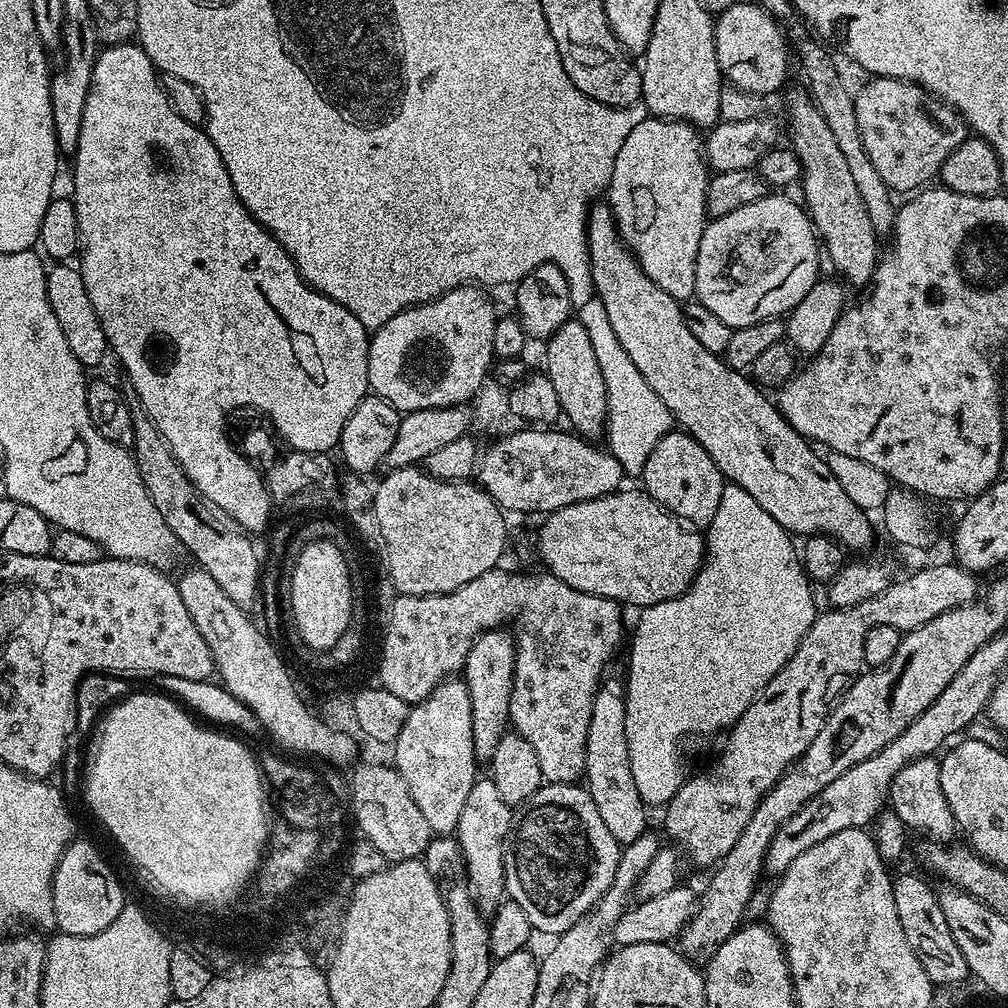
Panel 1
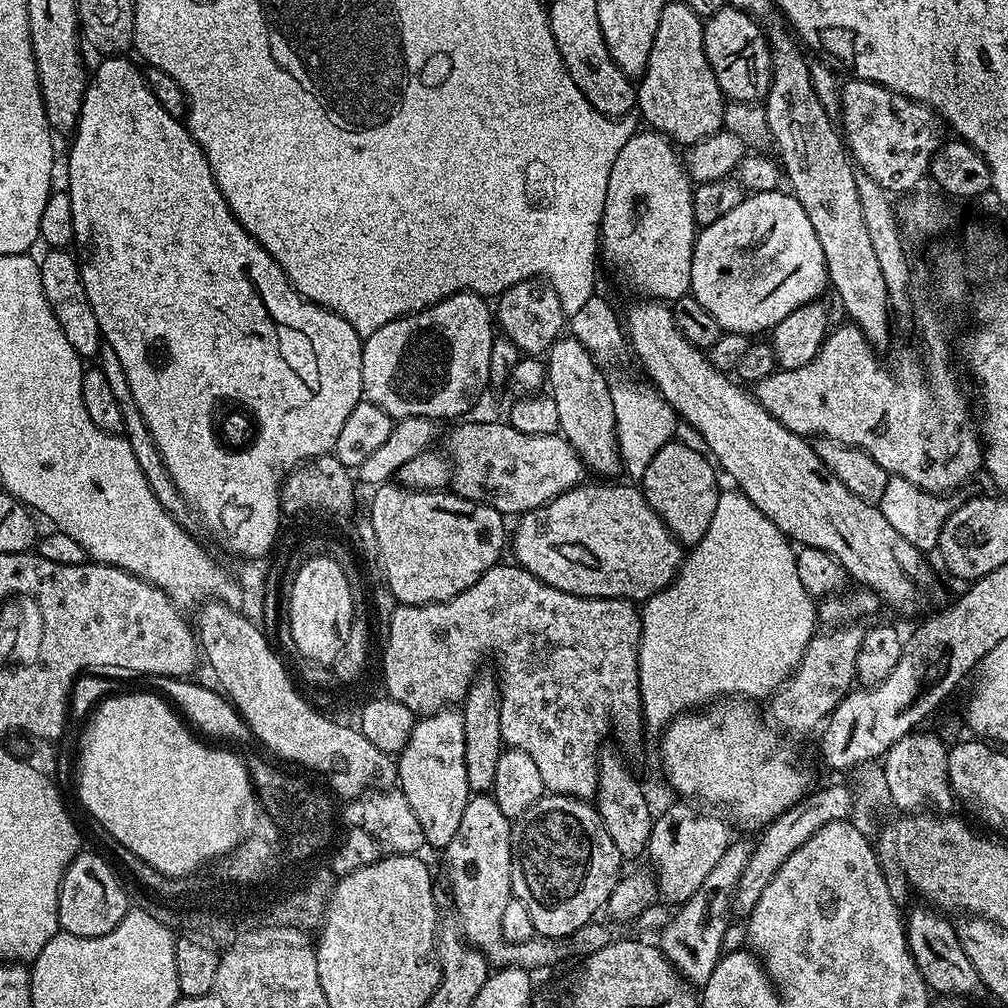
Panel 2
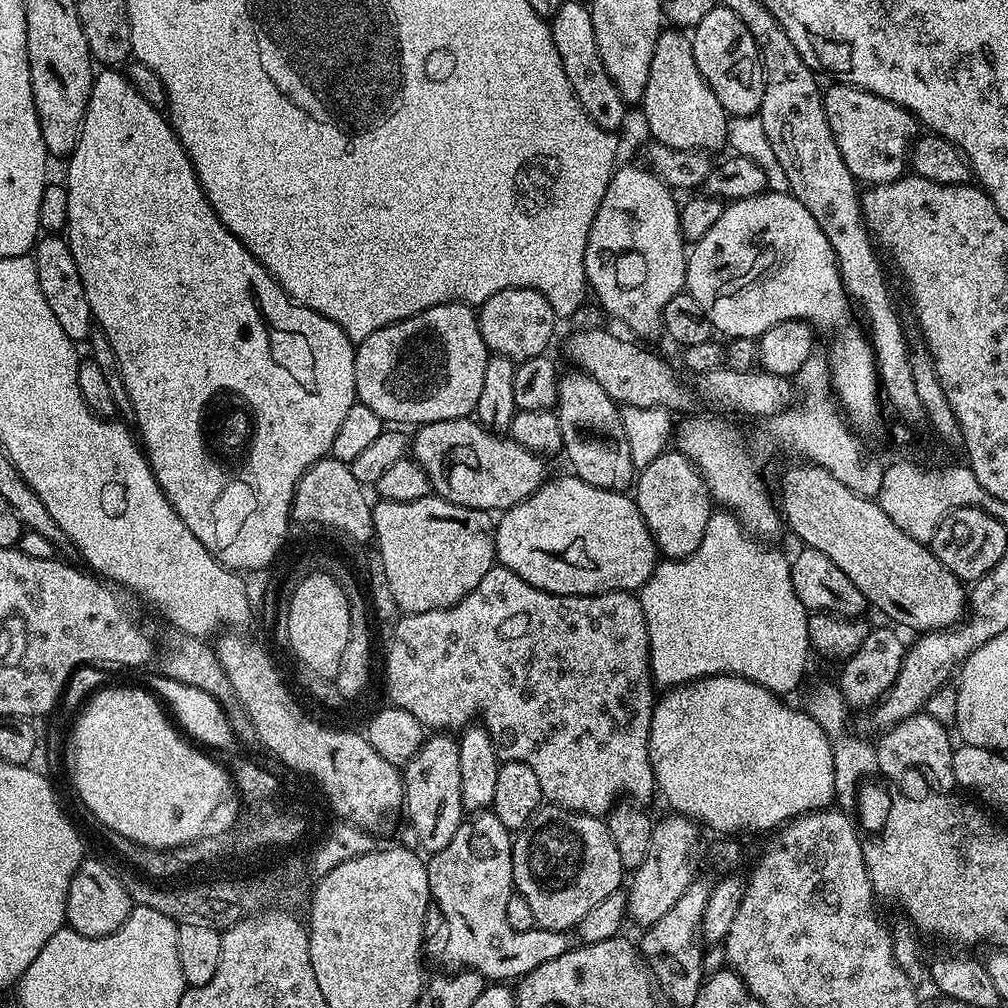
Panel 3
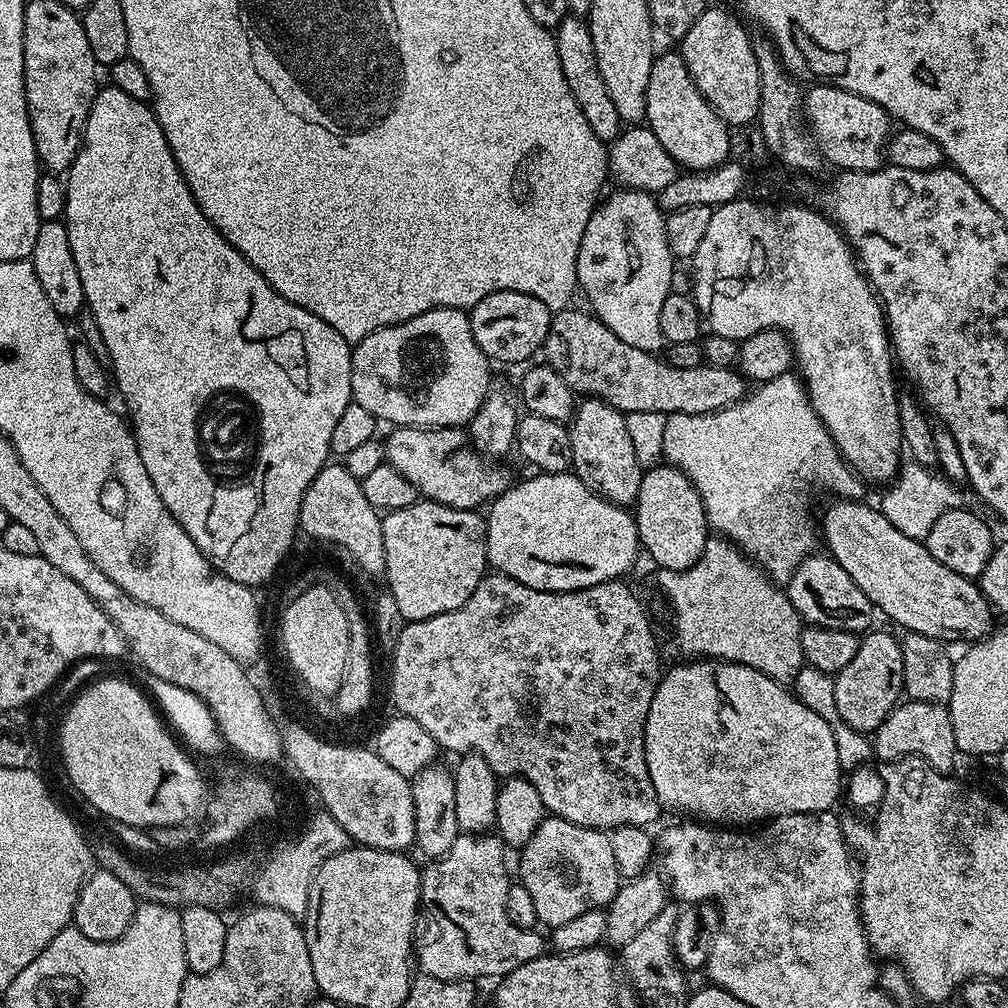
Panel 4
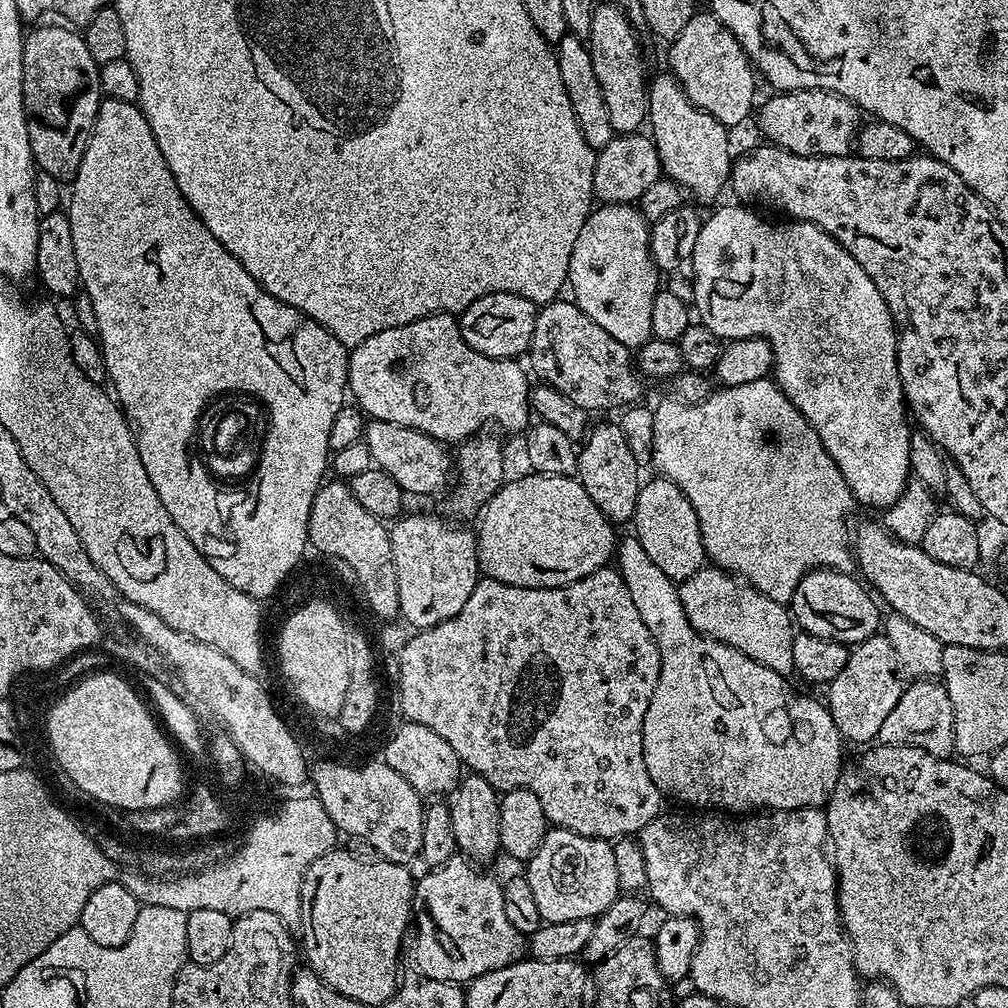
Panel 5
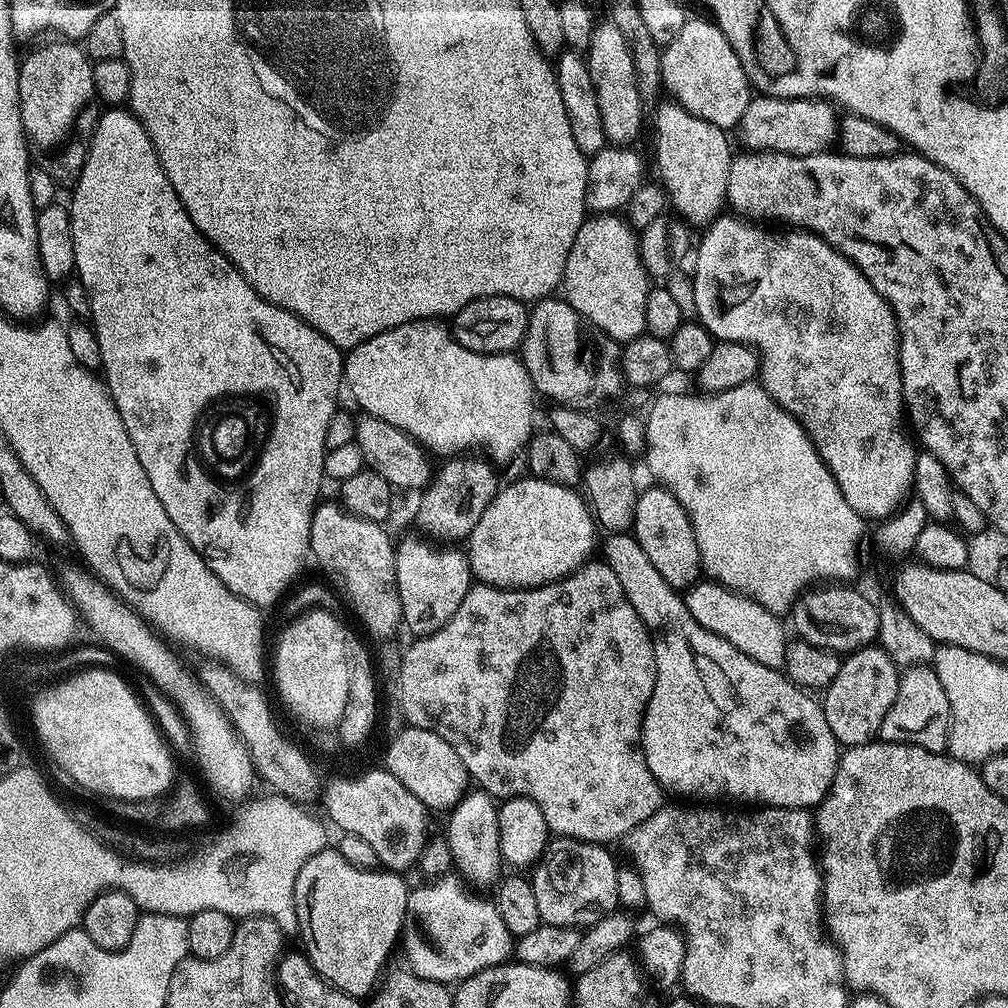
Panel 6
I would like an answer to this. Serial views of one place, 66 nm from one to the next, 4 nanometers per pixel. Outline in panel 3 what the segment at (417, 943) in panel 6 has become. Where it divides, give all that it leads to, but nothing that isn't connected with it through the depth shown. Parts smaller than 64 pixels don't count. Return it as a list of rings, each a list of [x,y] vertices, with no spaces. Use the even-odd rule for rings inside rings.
[[[485,810],[469,815],[458,826],[454,839],[427,857],[431,903],[440,911],[441,920],[440,932],[427,933],[427,959],[445,964],[448,970],[478,972],[488,982],[512,982],[542,962],[562,958],[573,947],[568,932],[551,932],[539,926],[519,932],[506,922],[506,902],[514,894],[513,839],[510,829],[502,826],[491,810]]]

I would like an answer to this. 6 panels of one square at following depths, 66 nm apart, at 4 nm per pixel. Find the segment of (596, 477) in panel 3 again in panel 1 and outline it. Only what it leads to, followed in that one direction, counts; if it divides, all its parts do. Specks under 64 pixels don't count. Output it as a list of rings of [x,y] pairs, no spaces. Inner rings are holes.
[[[569,318],[553,336],[548,337],[546,347],[548,353],[544,356],[543,367],[558,394],[563,419],[572,423],[570,428],[573,433],[585,438],[603,437],[608,423],[606,385],[586,328],[576,318]]]

